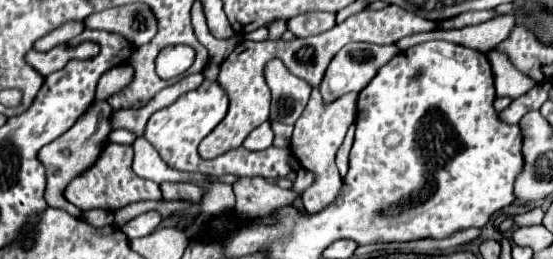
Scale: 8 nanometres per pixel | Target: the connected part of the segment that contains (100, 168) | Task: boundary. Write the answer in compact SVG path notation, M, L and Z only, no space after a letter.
M109 142L101 156L97 158L97 164L93 164L89 170L85 170L81 176L77 176L69 188L65 190L65 196L69 202L73 202L75 206L81 206L81 210L89 210L89 208L103 208L103 210L119 210L127 204L139 202L139 200L161 200L163 194L159 190L159 186L151 180L139 178L133 170L131 170L131 158L133 158L133 150L129 144L113 144Z

